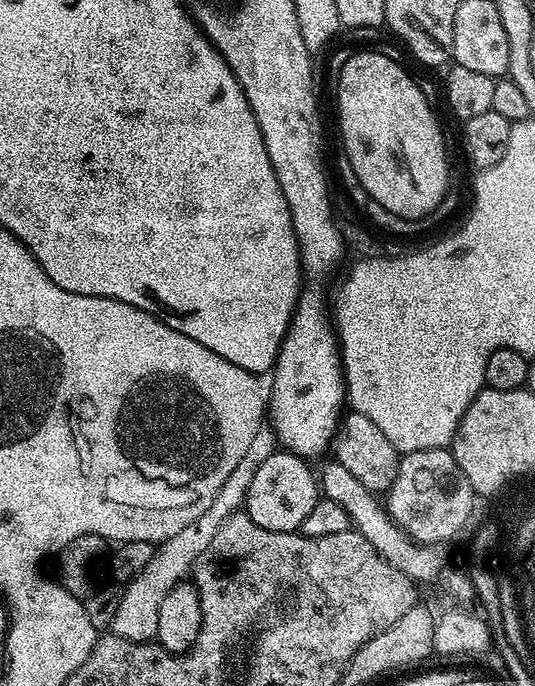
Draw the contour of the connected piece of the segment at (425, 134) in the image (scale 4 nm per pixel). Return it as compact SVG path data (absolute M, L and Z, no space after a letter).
M356 52L340 68L340 81L336 84L336 108L340 111L340 136L344 139L343 155L348 158L354 174L358 176L358 182L369 194L370 200L390 210L390 214L398 214L398 218L423 221L424 216L430 215L443 202L444 195L448 192L448 152L444 149L444 132L440 129L440 124L436 121L436 116L432 113L423 90L412 81L411 74L398 61L391 60L384 52Z

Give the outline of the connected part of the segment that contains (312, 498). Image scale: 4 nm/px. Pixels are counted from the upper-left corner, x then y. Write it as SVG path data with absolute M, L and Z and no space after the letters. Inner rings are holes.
M277 450L266 458L266 462L262 462L262 466L258 466L242 508L250 519L262 526L262 530L294 532L303 529L310 510L314 510L322 496L317 473L312 473L308 464L311 463L305 457L295 456L287 450Z

